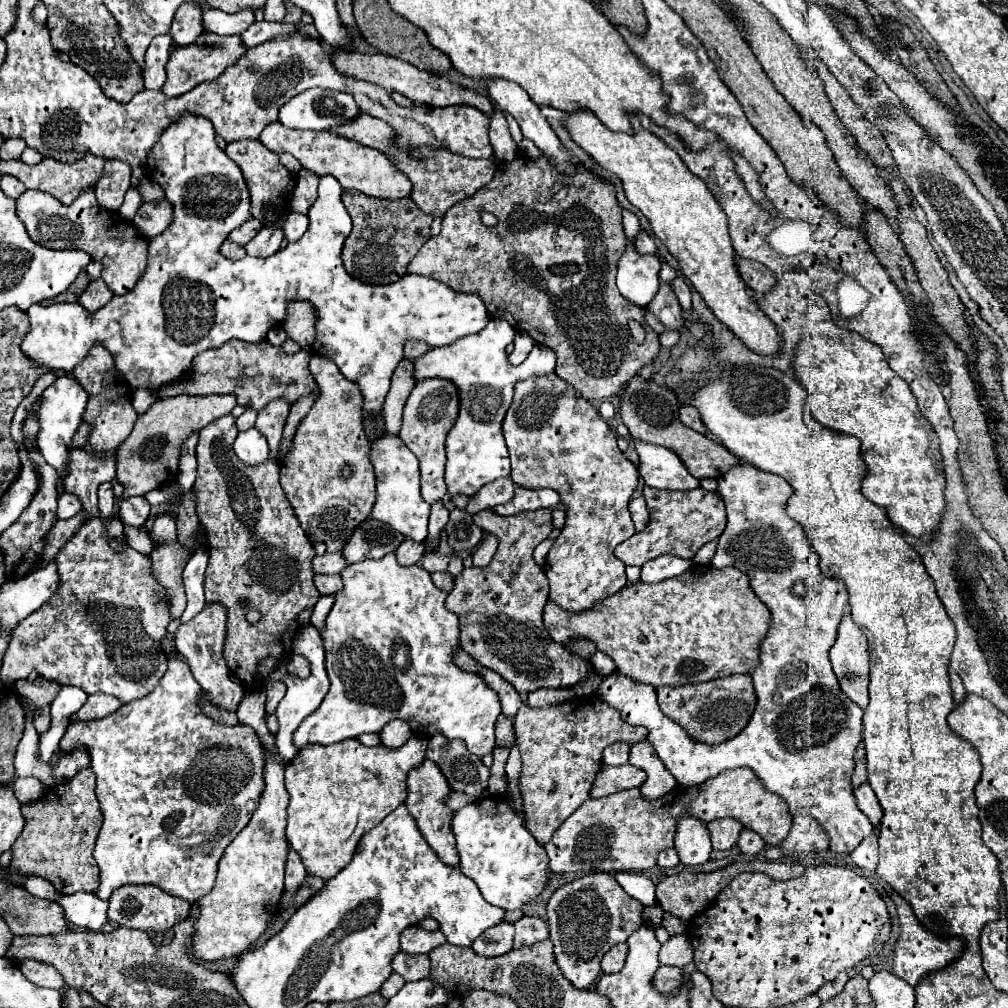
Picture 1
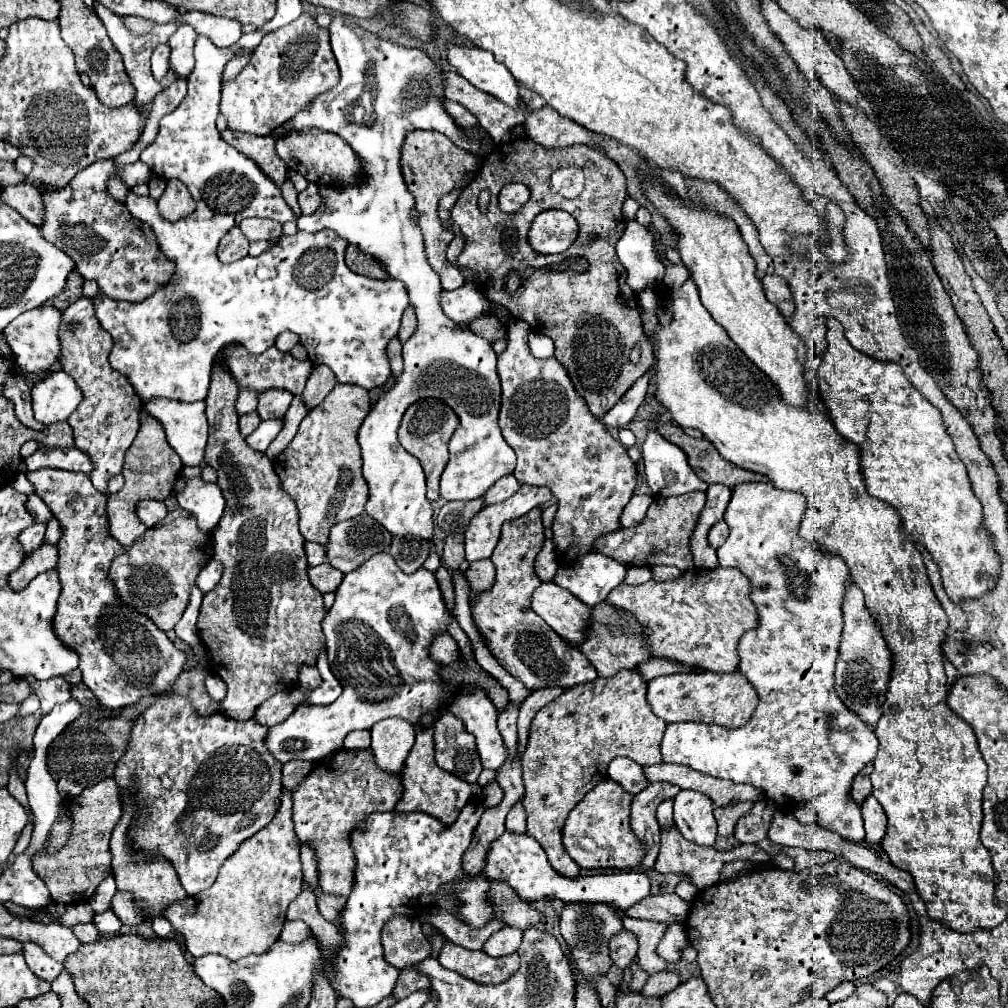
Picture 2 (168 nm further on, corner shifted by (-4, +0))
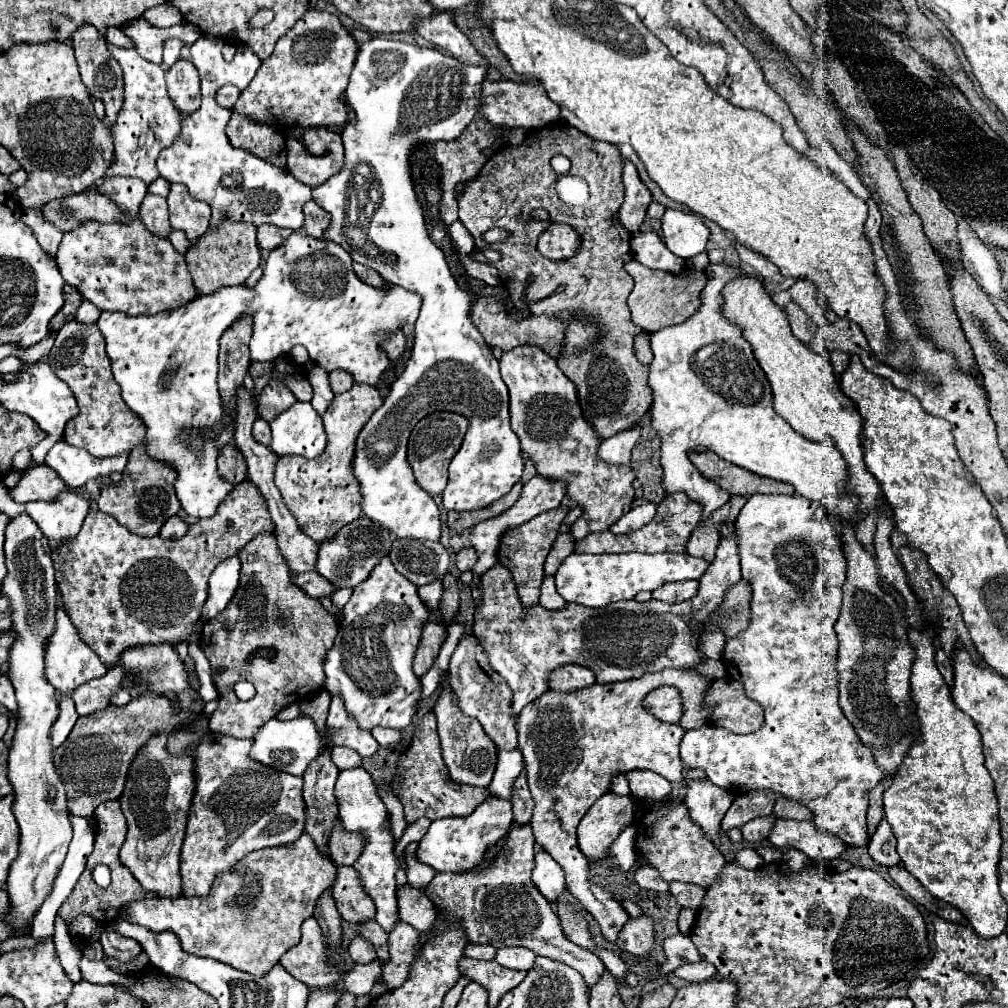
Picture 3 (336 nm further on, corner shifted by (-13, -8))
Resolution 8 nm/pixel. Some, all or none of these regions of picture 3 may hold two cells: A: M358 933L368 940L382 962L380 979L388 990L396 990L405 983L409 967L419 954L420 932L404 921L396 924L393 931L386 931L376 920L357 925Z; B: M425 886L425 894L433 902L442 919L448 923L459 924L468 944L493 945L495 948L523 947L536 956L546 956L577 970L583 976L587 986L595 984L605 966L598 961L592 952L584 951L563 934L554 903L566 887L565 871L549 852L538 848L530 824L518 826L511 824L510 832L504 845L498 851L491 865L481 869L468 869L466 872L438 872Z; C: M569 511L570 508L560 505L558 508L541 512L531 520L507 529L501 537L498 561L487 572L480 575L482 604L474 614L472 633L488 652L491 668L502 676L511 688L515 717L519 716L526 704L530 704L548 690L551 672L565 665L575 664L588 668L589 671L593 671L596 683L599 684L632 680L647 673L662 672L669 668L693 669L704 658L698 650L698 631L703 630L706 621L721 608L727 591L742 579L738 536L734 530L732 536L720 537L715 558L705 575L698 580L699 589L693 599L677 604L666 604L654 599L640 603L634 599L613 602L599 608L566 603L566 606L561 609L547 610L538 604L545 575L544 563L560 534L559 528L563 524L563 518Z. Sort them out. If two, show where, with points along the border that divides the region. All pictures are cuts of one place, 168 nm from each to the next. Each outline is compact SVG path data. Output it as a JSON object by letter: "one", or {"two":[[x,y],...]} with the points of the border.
{"A":{"two":[[389,932],[387,938],[389,960],[382,965]]},"B":{"two":[[537,847],[533,855],[534,867],[531,879],[540,892],[553,903]]},"C":{"two":[[498,562],[501,562],[511,574],[520,601],[525,606],[533,603],[537,604]]}}

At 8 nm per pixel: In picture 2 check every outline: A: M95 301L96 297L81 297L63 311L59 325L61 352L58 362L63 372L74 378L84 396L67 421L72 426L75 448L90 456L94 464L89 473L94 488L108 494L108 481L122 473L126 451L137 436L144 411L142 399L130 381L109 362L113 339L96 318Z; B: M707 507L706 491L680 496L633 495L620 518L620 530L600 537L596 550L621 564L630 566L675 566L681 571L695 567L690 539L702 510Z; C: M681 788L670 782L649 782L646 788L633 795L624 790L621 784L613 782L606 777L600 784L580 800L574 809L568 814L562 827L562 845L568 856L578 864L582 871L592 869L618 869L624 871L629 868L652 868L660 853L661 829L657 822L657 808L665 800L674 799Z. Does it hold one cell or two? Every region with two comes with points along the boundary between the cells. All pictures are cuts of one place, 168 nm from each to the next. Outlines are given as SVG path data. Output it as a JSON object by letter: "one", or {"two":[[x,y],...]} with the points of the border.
{"A":"one","B":{"two":[[653,495],[643,519],[634,526],[621,527]]},"C":{"two":[[633,795],[629,822],[644,847],[641,867]]}}

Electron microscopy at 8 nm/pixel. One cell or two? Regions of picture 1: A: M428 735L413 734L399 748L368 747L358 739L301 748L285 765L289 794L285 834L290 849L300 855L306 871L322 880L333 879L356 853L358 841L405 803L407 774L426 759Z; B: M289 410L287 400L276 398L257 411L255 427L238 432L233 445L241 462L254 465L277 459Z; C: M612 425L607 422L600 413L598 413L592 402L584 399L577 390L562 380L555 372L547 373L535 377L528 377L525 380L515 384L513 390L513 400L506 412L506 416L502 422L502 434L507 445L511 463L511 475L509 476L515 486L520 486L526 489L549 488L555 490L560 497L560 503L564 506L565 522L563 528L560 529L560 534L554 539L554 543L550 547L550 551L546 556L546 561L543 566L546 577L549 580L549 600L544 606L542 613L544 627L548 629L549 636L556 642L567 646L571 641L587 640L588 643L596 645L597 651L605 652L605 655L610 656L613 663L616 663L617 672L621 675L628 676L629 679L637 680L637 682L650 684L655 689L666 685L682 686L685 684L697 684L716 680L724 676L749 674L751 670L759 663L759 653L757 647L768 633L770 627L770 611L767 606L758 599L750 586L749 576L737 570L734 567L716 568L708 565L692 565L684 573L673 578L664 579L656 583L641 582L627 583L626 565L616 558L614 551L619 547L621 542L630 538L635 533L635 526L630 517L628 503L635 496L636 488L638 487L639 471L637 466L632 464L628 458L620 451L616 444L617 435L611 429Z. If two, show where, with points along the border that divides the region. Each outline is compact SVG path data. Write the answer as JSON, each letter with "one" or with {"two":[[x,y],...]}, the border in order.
{"A":"one","B":{"two":[[254,427],[266,439],[269,458]]},"C":{"two":[[628,584],[618,591],[603,597],[587,610],[569,611],[549,600]]}}

